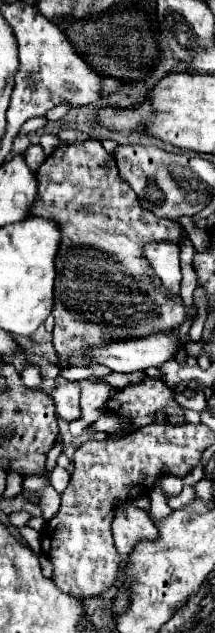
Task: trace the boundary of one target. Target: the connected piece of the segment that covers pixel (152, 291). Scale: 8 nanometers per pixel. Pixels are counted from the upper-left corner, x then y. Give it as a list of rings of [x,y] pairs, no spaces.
[[[88,139],[80,145],[58,145],[58,149],[42,163],[42,167],[36,171],[36,179],[38,179],[38,197],[30,209],[30,215],[40,215],[40,217],[48,217],[60,223],[62,227],[62,245],[56,257],[56,283],[54,283],[54,309],[52,315],[56,319],[54,325],[54,349],[58,353],[58,357],[70,357],[70,353],[78,353],[78,349],[82,349],[82,345],[104,345],[106,341],[126,341],[126,337],[148,337],[148,335],[158,335],[158,333],[168,333],[170,329],[180,329],[186,321],[194,321],[198,315],[196,305],[192,305],[190,309],[184,307],[182,297],[170,297],[170,293],[166,293],[166,289],[162,289],[162,283],[154,277],[154,269],[150,269],[150,265],[146,265],[146,259],[142,257],[142,247],[150,245],[150,241],[174,241],[180,243],[184,237],[184,229],[180,223],[170,221],[170,219],[160,219],[154,213],[150,213],[148,209],[144,209],[140,205],[138,195],[130,189],[130,185],[126,185],[126,181],[122,181],[118,167],[114,165],[114,157],[110,153],[104,151],[102,143],[98,139]]]

